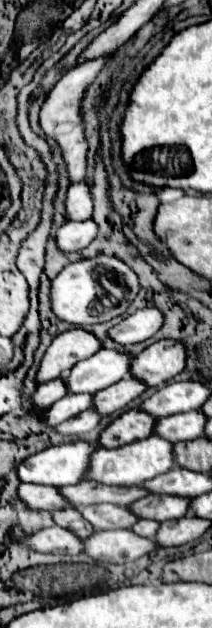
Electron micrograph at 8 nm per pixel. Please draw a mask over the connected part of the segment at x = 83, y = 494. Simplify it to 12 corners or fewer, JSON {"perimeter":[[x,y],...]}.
{"perimeter":[[82,480],[60,488],[72,508],[90,504],[128,506],[142,488],[116,488]]}

